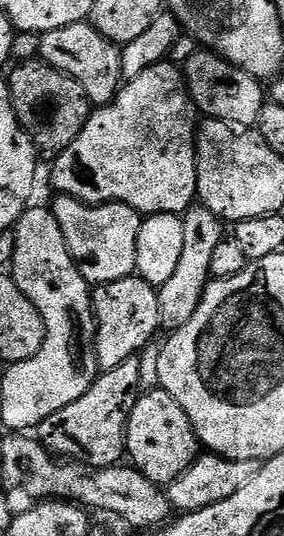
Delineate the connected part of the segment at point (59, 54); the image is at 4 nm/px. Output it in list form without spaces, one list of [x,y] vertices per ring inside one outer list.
[[[89,22],[73,23],[64,29],[47,31],[38,40],[38,55],[41,62],[68,73],[88,93],[91,104],[111,103],[123,86],[122,52],[119,44],[108,41]]]

